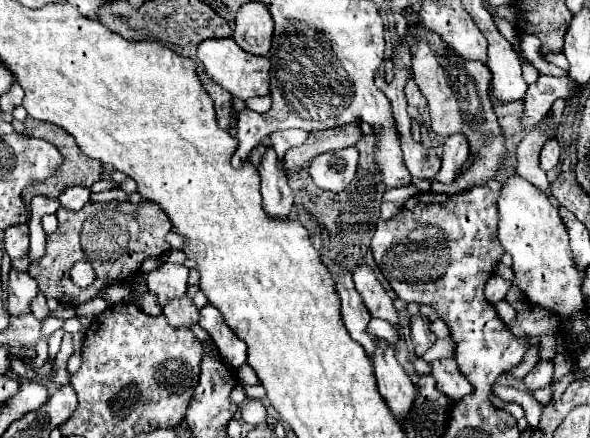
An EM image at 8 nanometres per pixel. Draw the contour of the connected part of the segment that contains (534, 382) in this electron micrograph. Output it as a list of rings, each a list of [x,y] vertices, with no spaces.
[[[538,361],[538,365],[524,377],[524,383],[528,387],[528,391],[536,391],[540,387],[548,387],[552,383],[554,377],[554,365],[550,365],[550,361]]]

